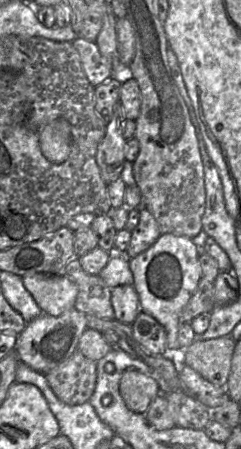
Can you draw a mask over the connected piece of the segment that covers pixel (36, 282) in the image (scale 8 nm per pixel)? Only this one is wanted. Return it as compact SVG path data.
M38 273L22 276L22 281L45 314L59 316L75 306L78 287L66 275Z

